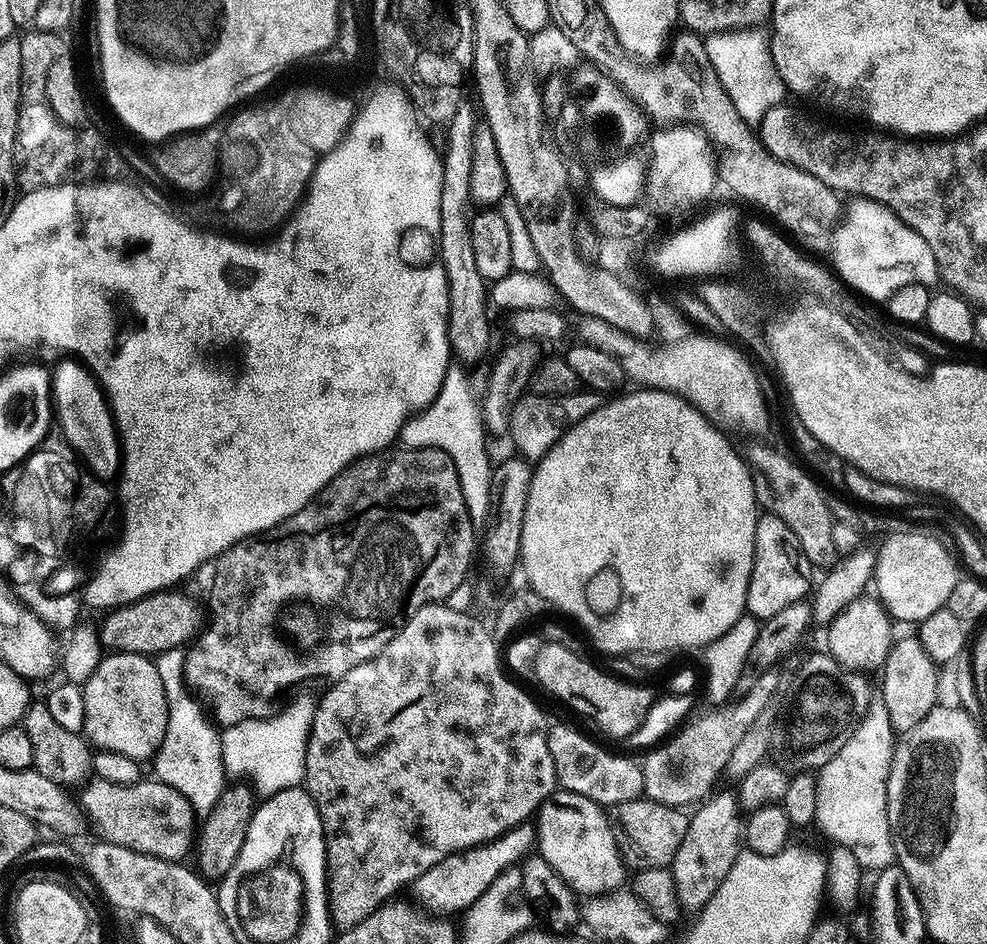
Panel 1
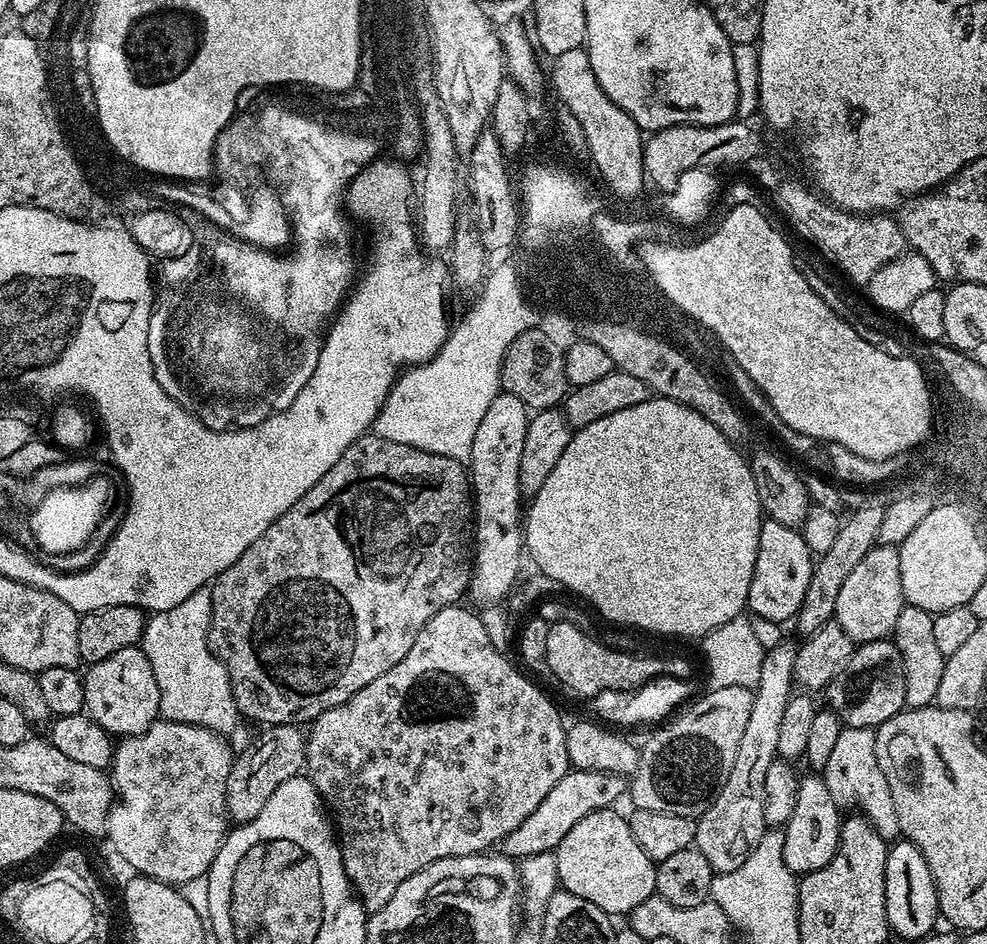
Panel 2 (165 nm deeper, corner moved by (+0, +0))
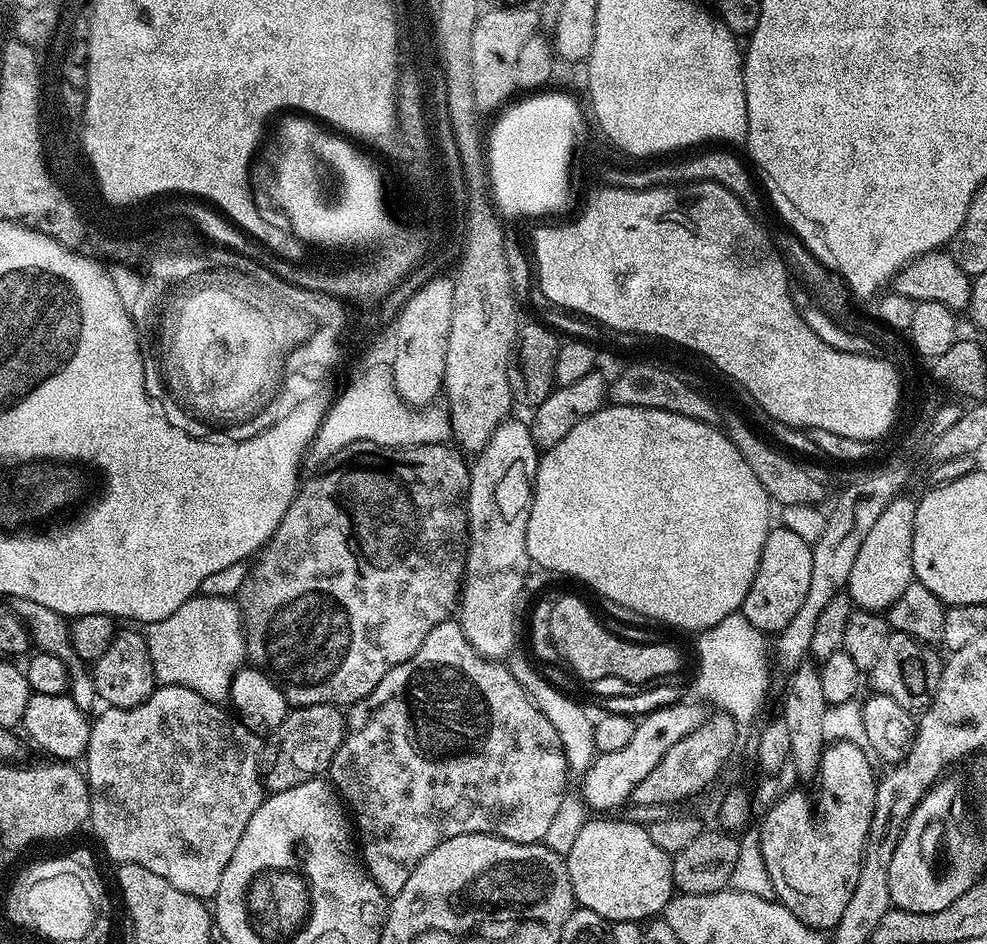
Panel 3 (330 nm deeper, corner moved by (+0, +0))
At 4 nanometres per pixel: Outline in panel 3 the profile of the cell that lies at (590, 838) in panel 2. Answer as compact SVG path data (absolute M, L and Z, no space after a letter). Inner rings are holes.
M610 818L588 819L568 851L568 873L576 904L594 910L609 922L647 922L659 917L674 895L672 856L652 841L645 825L631 818L606 819Z

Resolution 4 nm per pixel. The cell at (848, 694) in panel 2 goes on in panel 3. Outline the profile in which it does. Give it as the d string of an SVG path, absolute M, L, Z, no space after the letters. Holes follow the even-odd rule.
M892 632L886 642L886 650L882 650L882 655L879 656L878 662L874 662L872 667L870 673L870 679L872 679L871 691L873 693L881 692L890 698L894 698L894 702L898 702L898 706L902 706L913 714L927 708L932 703L934 694L938 690L938 682L944 669L942 656L939 656L935 652L936 650L935 647L925 644L924 641L914 639L913 636L907 636L901 632Z

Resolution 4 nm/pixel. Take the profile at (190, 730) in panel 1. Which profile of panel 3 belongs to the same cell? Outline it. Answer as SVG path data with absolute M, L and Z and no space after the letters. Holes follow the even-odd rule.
M199 593L168 618L145 625L143 634L157 683L186 686L219 704L228 700L233 674L246 660L243 620L235 599Z

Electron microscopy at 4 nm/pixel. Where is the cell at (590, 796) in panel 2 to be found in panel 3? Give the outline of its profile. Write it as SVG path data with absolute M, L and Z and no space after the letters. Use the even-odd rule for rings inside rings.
M668 704L665 708L654 709L649 716L641 715L627 746L622 746L622 750L599 753L590 770L582 774L581 780L584 781L578 789L589 809L596 811L597 808L600 811L597 813L606 814L610 808L620 808L624 803L627 805L634 786L638 786L638 782L642 782L642 778L646 778L646 774L650 774L650 770L654 770L654 766L662 762L662 754L666 754L666 750L670 750L670 746L674 746L678 738L686 738L686 734L702 726L706 711L703 708L705 705L700 704Z

